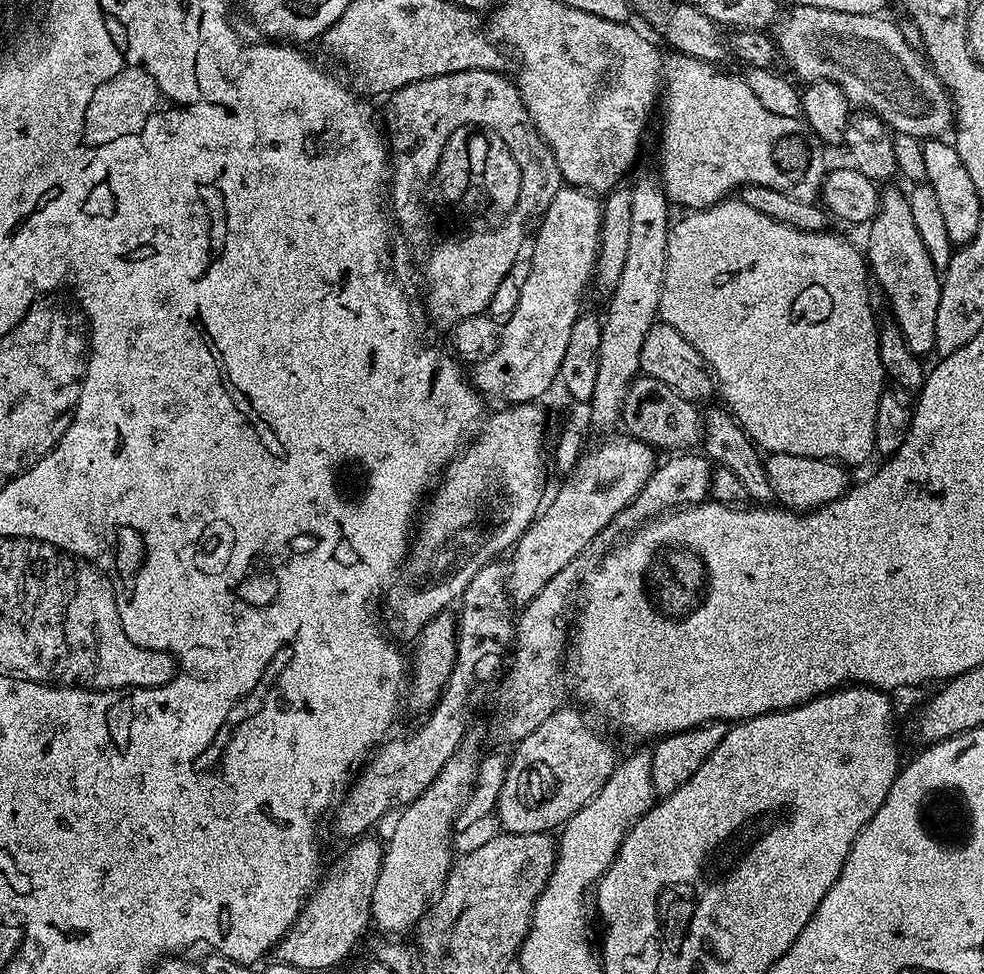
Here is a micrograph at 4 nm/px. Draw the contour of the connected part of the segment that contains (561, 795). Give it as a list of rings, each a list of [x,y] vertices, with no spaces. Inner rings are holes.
[[[557,707],[550,718],[546,718],[546,722],[538,726],[538,730],[534,730],[525,740],[515,745],[516,753],[511,753],[494,811],[495,819],[500,819],[499,827],[503,831],[514,834],[555,833],[574,814],[578,814],[578,810],[582,810],[586,802],[596,797],[598,790],[602,790],[602,786],[616,769],[618,755],[612,749],[611,742],[606,737],[599,736],[588,725],[587,718],[583,716],[585,713],[579,707],[576,708]]]

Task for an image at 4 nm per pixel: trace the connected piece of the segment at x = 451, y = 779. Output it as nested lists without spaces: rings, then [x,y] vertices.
[[[470,740],[447,760],[430,786],[398,815],[383,849],[383,862],[371,896],[371,921],[386,934],[411,931],[427,911],[451,867],[450,834],[454,821],[471,792],[478,763],[478,751]]]

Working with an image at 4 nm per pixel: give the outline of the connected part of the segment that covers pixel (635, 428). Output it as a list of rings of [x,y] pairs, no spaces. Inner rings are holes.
[[[640,374],[626,390],[620,420],[629,437],[651,444],[653,449],[692,450],[701,443],[702,437],[702,412],[696,408],[699,407],[693,401],[683,400],[680,393],[666,386],[666,382]]]

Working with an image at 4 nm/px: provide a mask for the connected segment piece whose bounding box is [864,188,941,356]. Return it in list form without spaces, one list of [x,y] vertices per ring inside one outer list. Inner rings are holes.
[[[890,188],[879,193],[877,210],[869,223],[864,254],[873,279],[880,284],[909,350],[917,355],[935,349],[935,319],[941,298],[940,274],[930,261],[926,246],[915,229],[913,214],[905,193]]]

